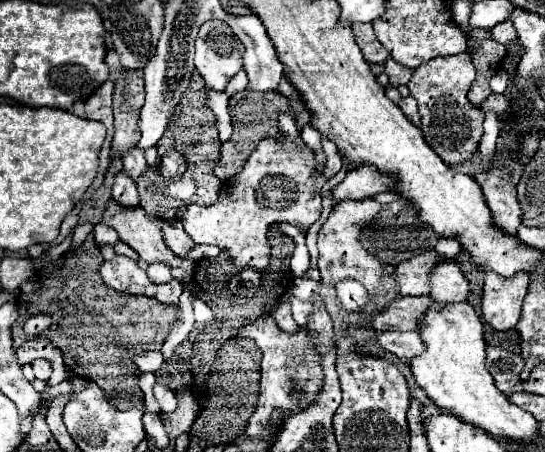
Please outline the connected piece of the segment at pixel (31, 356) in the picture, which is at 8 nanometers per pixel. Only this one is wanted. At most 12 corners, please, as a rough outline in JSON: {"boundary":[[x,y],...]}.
{"boundary":[[47,339],[26,341],[17,348],[22,366],[37,358],[54,368],[48,380],[55,386],[65,379],[62,354]]}

